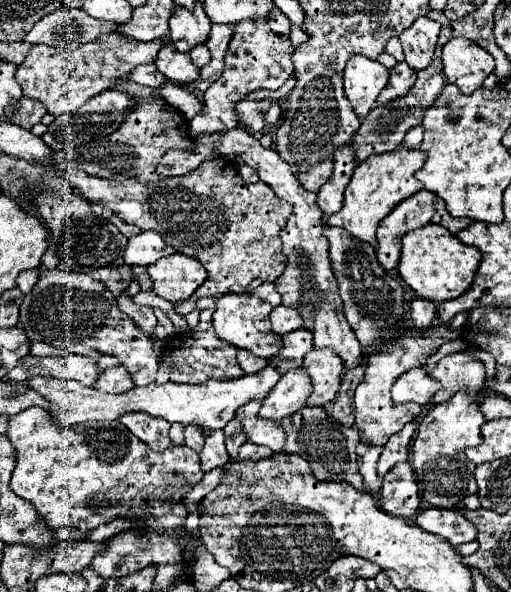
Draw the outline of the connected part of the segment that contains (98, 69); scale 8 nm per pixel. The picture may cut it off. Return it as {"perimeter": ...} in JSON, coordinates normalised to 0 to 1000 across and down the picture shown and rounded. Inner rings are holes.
{"perimeter":[[[207,56],[192,63],[184,73],[168,73],[157,83],[145,84],[63,76],[59,90],[31,120],[31,137],[43,147],[47,164],[82,171],[94,191],[114,198],[157,184],[184,160],[219,150],[231,133],[247,137],[250,123],[258,123],[266,110],[301,106],[313,79],[321,79],[317,66],[282,73],[258,63],[243,63],[235,56]]]}

